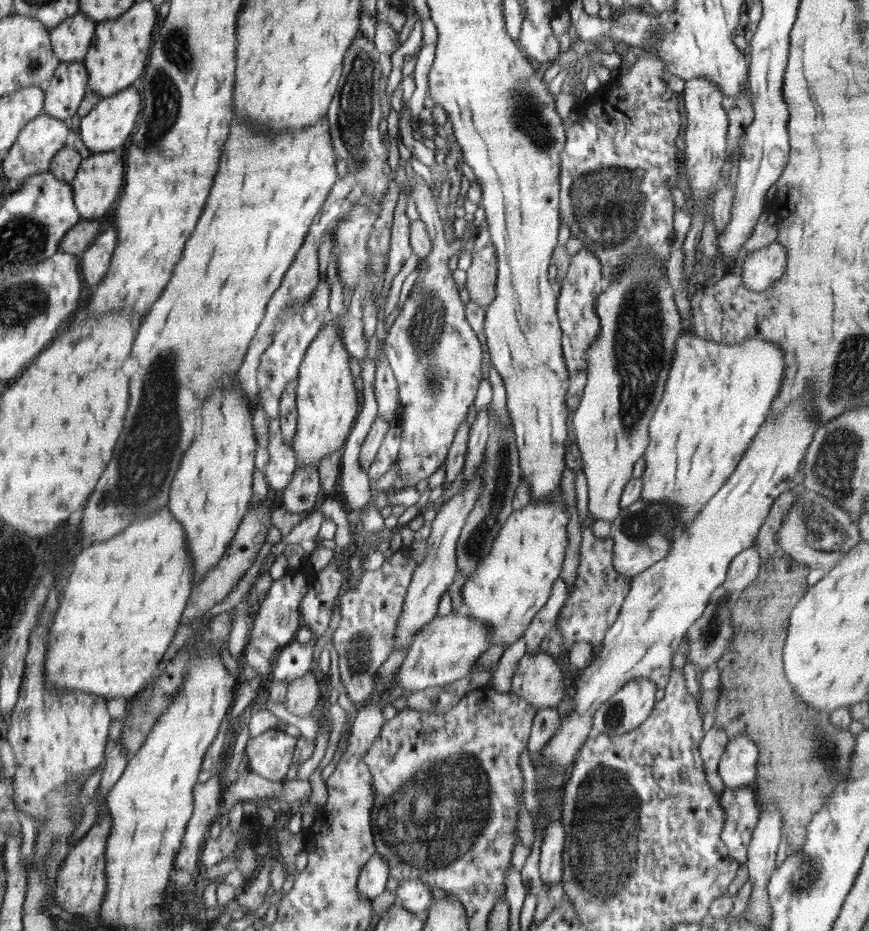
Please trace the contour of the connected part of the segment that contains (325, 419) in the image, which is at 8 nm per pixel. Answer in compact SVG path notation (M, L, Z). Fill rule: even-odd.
M330 316L330 320L325 322L324 328L312 340L299 367L296 396L298 426L292 444L297 467L310 465L318 469L323 456L332 456L342 451L345 445L360 410L348 357L340 340L338 325Z

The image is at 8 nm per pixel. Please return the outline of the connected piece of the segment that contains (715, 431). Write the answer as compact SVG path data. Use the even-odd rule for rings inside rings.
M682 332L680 334L678 340L676 340L676 352L674 352L670 374L668 374L668 379L665 382L662 399L649 422L649 443L643 456L646 468L644 475L641 477L643 489L640 498L643 502L646 501L647 503L666 503L675 510L677 514L677 518L675 518L677 520L677 526L669 534L671 536L671 542L681 535L681 532L697 517L697 514L704 508L708 500L720 490L720 487L733 474L736 466L742 460L742 455L748 450L752 439L760 430L762 423L769 416L770 407L772 407L774 398L778 395L778 391L780 391L782 386L782 377L784 377L784 352L780 352L780 348L776 344L772 344L772 342L766 342L766 340L760 340L760 338L750 338L750 340L742 342L742 344L728 346L726 344L700 339L695 333Z

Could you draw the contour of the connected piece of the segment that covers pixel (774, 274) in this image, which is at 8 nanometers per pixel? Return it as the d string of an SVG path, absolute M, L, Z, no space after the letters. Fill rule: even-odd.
M774 241L747 254L742 266L742 282L752 292L764 292L784 274L786 267L787 250Z

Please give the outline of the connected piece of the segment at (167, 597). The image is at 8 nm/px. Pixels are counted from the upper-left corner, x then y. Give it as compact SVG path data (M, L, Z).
M167 504L164 505L164 508L158 508L148 518L138 520L136 524L132 523L130 527L125 528L115 537L105 541L94 541L87 546L83 546L80 555L76 559L74 571L72 571L68 578L67 588L65 588L67 592L61 598L59 614L55 616L50 630L48 630L49 650L45 655L45 675L47 676L47 687L52 689L53 693L70 689L71 691L96 693L108 700L113 698L130 699L143 688L143 685L150 678L152 672L154 672L162 656L164 656L164 652L168 650L168 646L170 646L172 639L176 636L179 620L184 609L187 607L188 599L191 598L195 564L187 551L187 536L184 529L180 521L170 514L170 509L166 508L166 506Z

